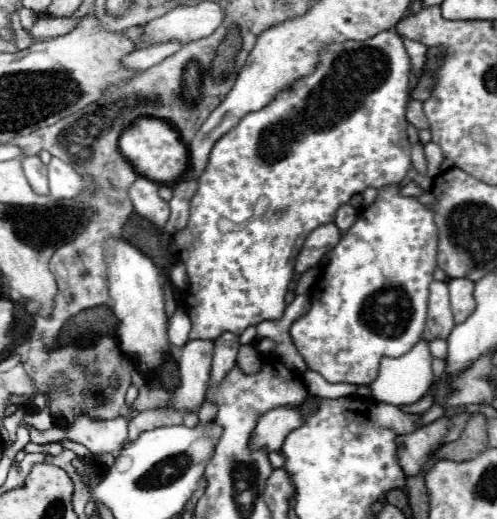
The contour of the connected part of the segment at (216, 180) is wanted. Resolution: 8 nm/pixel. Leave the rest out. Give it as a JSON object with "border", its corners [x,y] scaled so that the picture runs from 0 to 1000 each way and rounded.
{"border":[[[787,56],[771,60],[746,75],[734,79],[690,79],[690,83],[670,83],[662,87],[642,114],[638,137],[622,148],[602,152],[590,160],[586,171],[569,175],[557,183],[553,195],[545,195],[537,206],[525,214],[497,218],[465,252],[457,252],[425,287],[421,314],[400,337],[400,360],[392,376],[384,380],[384,418],[380,430],[368,445],[348,453],[344,484],[356,487],[356,495],[372,507],[376,530],[380,530],[380,557],[372,568],[372,599],[384,615],[384,642],[380,653],[416,653],[433,657],[445,642],[465,638],[481,645],[489,634],[501,626],[517,626],[533,615],[565,615],[573,599],[573,568],[581,557],[581,545],[590,538],[590,514],[594,514],[594,495],[606,484],[610,464],[618,453],[638,441],[642,434],[666,430],[674,422],[678,403],[698,391],[714,372],[734,368],[738,360],[775,360],[787,353],[807,353],[827,322],[827,276],[819,268],[819,229],[815,229],[815,206],[823,198],[823,141],[827,141],[827,118],[823,106],[811,91],[811,75]]]}

